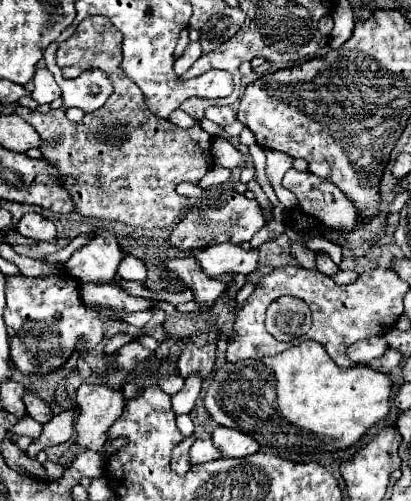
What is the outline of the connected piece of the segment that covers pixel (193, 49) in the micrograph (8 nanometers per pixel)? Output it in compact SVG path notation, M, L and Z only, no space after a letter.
M189 43L183 55L175 61L175 75L183 75L199 57L201 57L201 45L199 43Z

